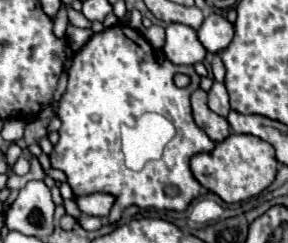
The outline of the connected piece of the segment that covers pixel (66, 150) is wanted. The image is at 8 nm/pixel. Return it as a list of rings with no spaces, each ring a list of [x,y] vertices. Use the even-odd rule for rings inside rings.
[[[116,24],[94,34],[74,56],[68,72],[68,88],[58,102],[58,118],[62,120],[62,126],[58,130],[60,140],[50,154],[52,168],[66,174],[66,182],[78,196],[92,192],[114,194],[116,204],[108,216],[110,224],[116,224],[128,206],[184,212],[190,202],[200,196],[202,188],[192,176],[190,158],[194,154],[214,150],[214,142],[192,118],[190,94],[198,86],[200,76],[192,66],[158,64],[150,42],[128,24]],[[176,74],[186,74],[190,84],[186,88],[176,88]],[[148,108],[172,120],[176,136],[166,146],[164,156],[158,162],[148,162],[144,170],[134,172],[124,166],[120,144],[122,114],[138,118],[138,114],[148,112]]]

